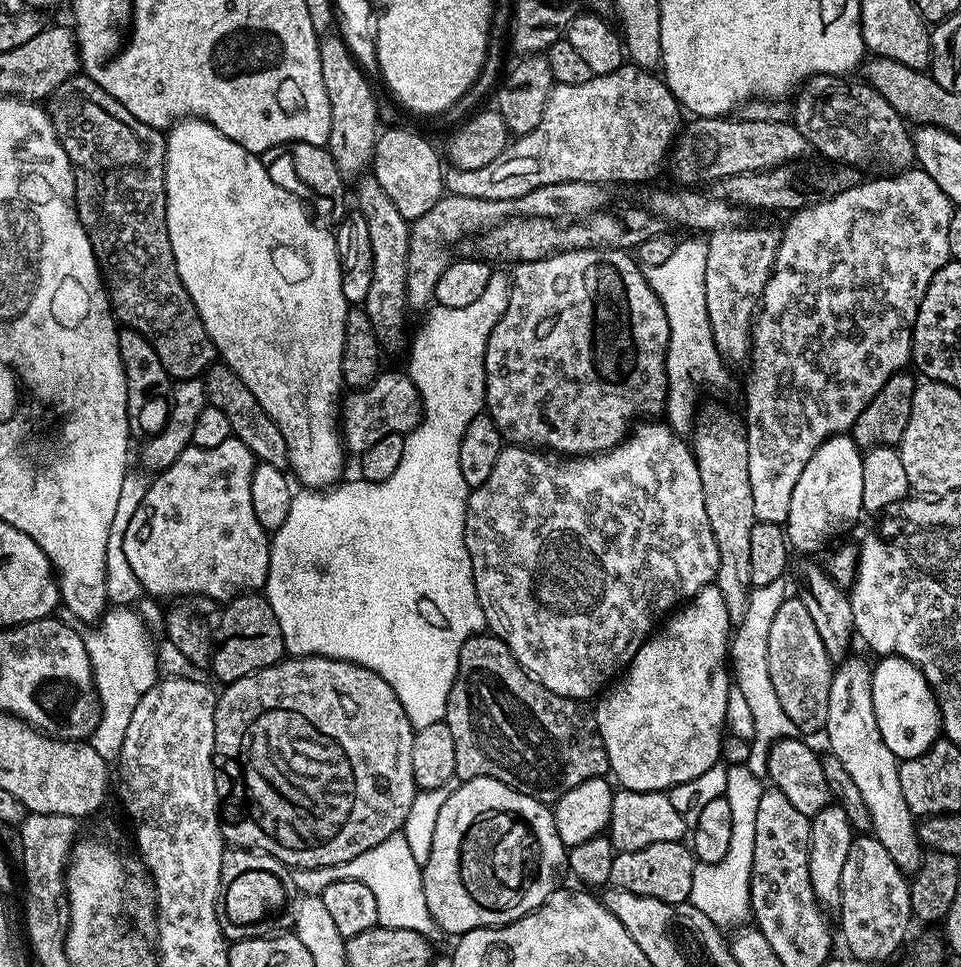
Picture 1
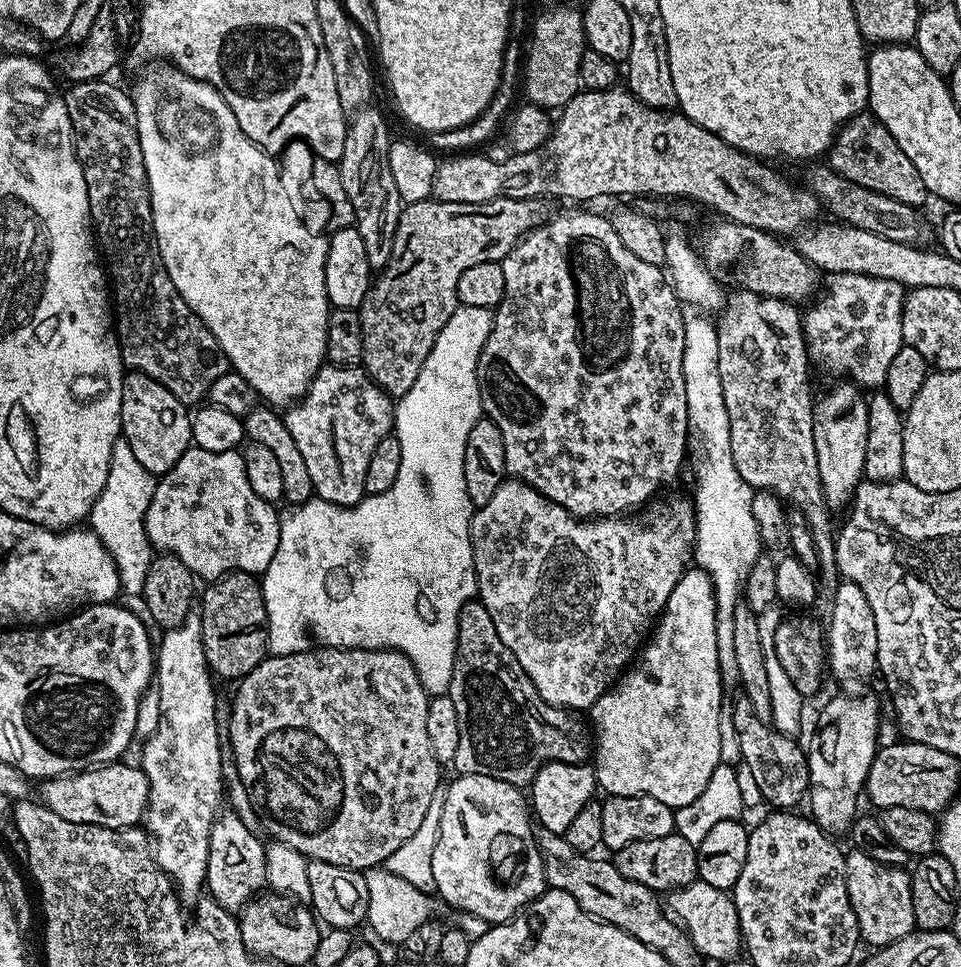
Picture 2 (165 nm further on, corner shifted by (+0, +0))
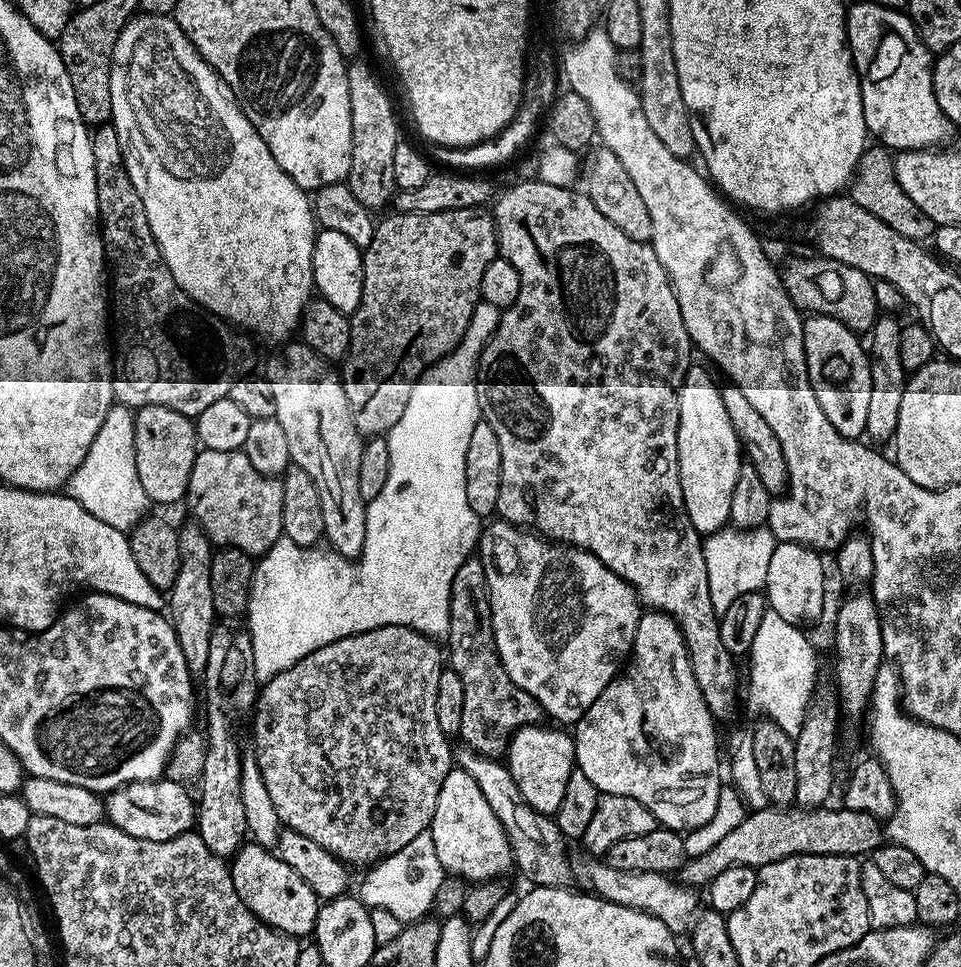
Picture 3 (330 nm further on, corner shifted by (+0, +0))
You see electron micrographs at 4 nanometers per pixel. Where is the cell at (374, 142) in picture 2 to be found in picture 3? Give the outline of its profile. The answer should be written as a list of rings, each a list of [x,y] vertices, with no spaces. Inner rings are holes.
[[[352,62],[348,64],[348,85],[350,86],[350,126],[352,127],[352,153],[350,154],[350,174],[346,181],[348,189],[354,194],[354,198],[358,198],[358,202],[362,202],[362,206],[366,206],[369,210],[377,210],[376,208],[384,208],[393,203],[394,197],[398,191],[396,183],[394,182],[394,146],[402,143],[402,136],[400,136],[400,128],[396,125],[396,112],[392,109],[392,100],[388,97],[386,89],[380,85],[378,77],[372,73],[372,68],[368,64],[356,64],[360,62]]]

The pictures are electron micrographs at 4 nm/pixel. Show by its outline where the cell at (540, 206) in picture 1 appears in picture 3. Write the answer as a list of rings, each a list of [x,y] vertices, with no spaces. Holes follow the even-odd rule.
[[[467,208],[466,210],[442,210],[434,214],[418,214],[417,212],[396,212],[377,223],[374,238],[368,248],[363,249],[364,281],[362,282],[362,298],[358,306],[350,314],[350,346],[342,361],[342,379],[346,398],[350,402],[350,410],[354,414],[354,422],[361,436],[371,438],[384,436],[402,418],[406,410],[406,402],[410,402],[410,394],[414,394],[414,386],[433,366],[440,363],[444,357],[460,345],[466,330],[470,326],[470,318],[477,304],[481,303],[480,283],[482,273],[492,260],[497,259],[498,245],[496,243],[496,221],[491,211],[484,208]]]

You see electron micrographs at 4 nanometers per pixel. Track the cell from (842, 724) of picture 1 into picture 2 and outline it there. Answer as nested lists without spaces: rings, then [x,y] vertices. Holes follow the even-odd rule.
[[[841,582],[836,593],[830,598],[832,617],[826,621],[826,664],[844,684],[855,680],[864,680],[871,672],[877,671],[876,655],[878,654],[878,626],[874,622],[874,610],[866,602],[866,594],[857,584]]]

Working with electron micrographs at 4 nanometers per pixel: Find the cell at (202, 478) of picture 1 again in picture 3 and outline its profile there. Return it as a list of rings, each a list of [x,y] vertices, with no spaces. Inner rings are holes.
[[[243,450],[197,451],[194,470],[190,470],[186,504],[196,515],[195,523],[220,548],[237,548],[259,558],[282,537],[282,479],[258,474]]]

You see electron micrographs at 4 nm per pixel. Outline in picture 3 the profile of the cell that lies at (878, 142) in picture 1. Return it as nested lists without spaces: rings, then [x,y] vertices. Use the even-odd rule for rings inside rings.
[[[883,146],[872,147],[865,147],[856,164],[856,173],[850,181],[852,200],[858,202],[862,210],[870,210],[874,218],[882,218],[882,222],[886,222],[890,230],[898,230],[902,238],[910,238],[917,242],[931,241],[938,226],[930,218],[926,218],[926,214],[922,214],[922,210],[918,210],[914,202],[910,202],[906,190],[898,186],[898,178],[894,174],[893,153]]]

